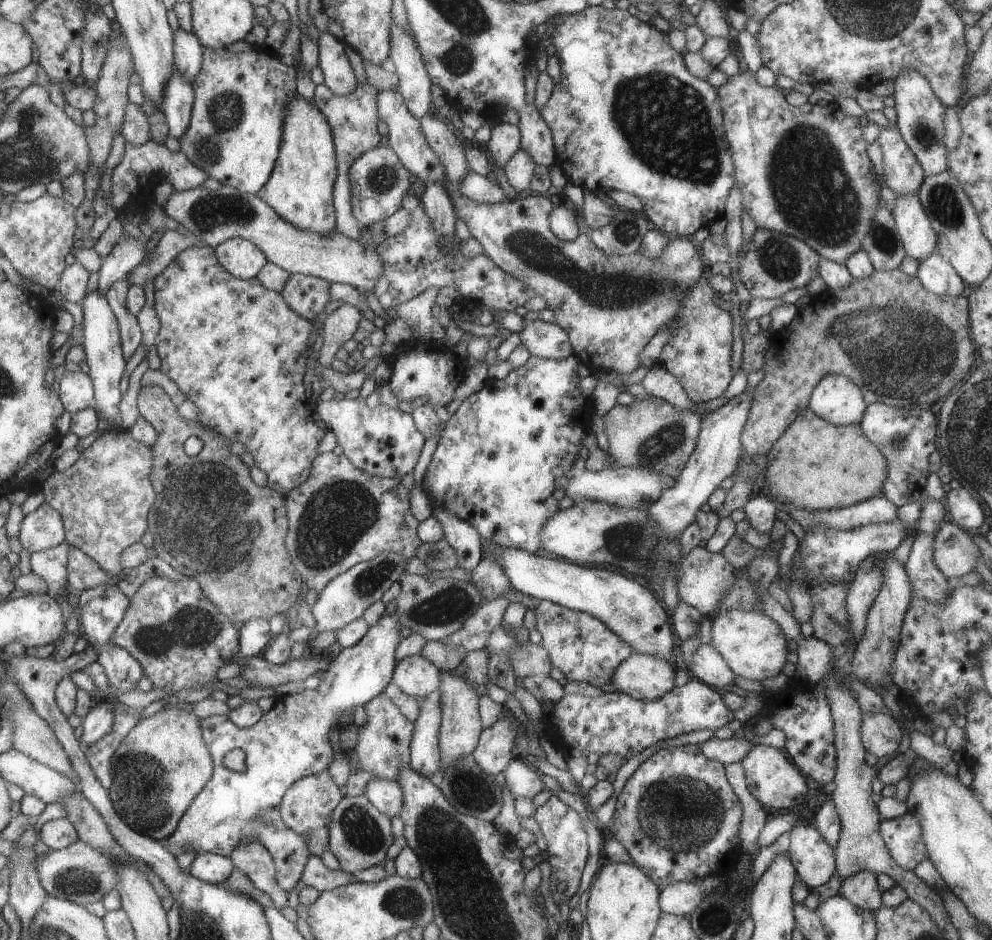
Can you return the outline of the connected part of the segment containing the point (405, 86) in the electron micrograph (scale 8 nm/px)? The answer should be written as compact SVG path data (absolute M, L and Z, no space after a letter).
M394 23L391 25L390 40L389 57L399 76L399 93L408 110L421 119L429 113L432 104L433 82L428 76L420 51L416 50L417 44Z

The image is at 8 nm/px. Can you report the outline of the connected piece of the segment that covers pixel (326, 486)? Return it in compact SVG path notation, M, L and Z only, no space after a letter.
M332 451L319 454L311 464L310 476L285 497L289 518L286 548L303 582L320 592L333 578L382 552L394 551L406 558L416 557L423 542L417 533L419 522L410 511L409 498L414 486L413 473L400 478L379 477L360 470L344 454L336 455Z

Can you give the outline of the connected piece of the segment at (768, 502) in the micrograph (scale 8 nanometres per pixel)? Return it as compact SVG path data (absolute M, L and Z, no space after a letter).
M760 491L752 496L744 507L748 522L760 534L772 532L772 528L776 524L776 513L779 509L778 503L774 502L768 495L761 494Z

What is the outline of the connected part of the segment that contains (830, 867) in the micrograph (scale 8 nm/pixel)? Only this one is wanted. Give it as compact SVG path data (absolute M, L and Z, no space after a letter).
M801 822L791 829L789 860L811 890L826 884L836 872L835 850L814 824Z

